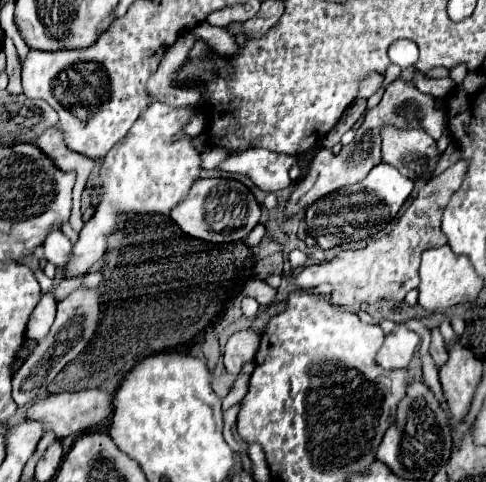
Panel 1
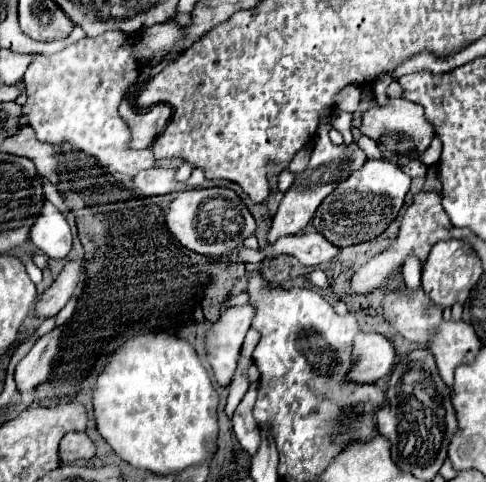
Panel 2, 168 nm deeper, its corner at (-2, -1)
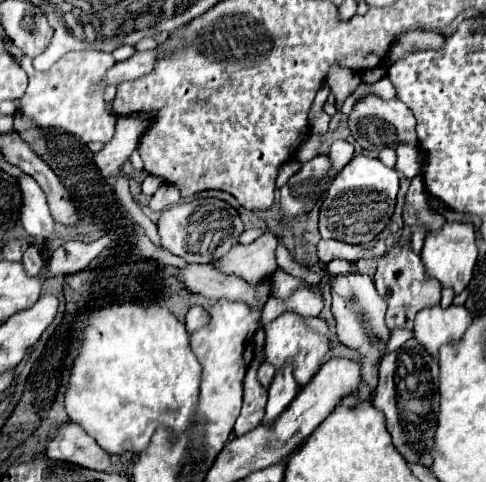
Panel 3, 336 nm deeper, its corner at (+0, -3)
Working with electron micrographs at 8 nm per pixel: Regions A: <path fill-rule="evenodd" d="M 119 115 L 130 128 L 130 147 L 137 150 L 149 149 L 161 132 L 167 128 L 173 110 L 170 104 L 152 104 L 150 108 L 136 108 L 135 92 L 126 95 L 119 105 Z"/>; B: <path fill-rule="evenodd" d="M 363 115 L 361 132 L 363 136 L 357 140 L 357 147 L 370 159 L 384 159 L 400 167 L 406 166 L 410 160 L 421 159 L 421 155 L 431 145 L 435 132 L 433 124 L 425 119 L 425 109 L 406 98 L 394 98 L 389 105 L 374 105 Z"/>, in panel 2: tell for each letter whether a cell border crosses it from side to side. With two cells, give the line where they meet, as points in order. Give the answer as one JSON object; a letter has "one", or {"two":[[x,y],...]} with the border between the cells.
{"A":"one","B":{"two":[[363,135],[373,140],[382,158]]}}

